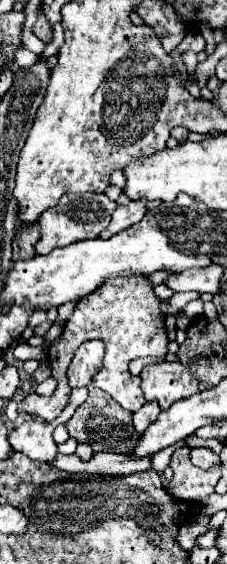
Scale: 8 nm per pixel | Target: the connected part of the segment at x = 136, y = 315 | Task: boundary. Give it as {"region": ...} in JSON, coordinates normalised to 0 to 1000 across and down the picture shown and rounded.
{"region":[[[546,491],[546,495],[485,495],[441,509],[441,516],[414,516],[388,523],[388,530],[352,530],[326,544],[326,555],[282,573],[273,598],[220,615],[211,640],[229,654],[229,668],[256,676],[238,697],[220,704],[123,699],[97,715],[97,725],[115,732],[141,732],[203,750],[238,746],[273,725],[291,722],[308,683],[291,668],[291,654],[308,647],[308,637],[344,612],[396,601],[449,601],[467,612],[458,647],[441,661],[414,665],[414,686],[467,693],[502,711],[520,711],[564,729],[608,729],[643,707],[617,693],[617,672],[573,665],[564,644],[599,633],[722,633],[740,626],[740,594],[731,594],[731,559],[714,555],[714,530],[678,523],[678,505],[652,498],[652,491]]]}

